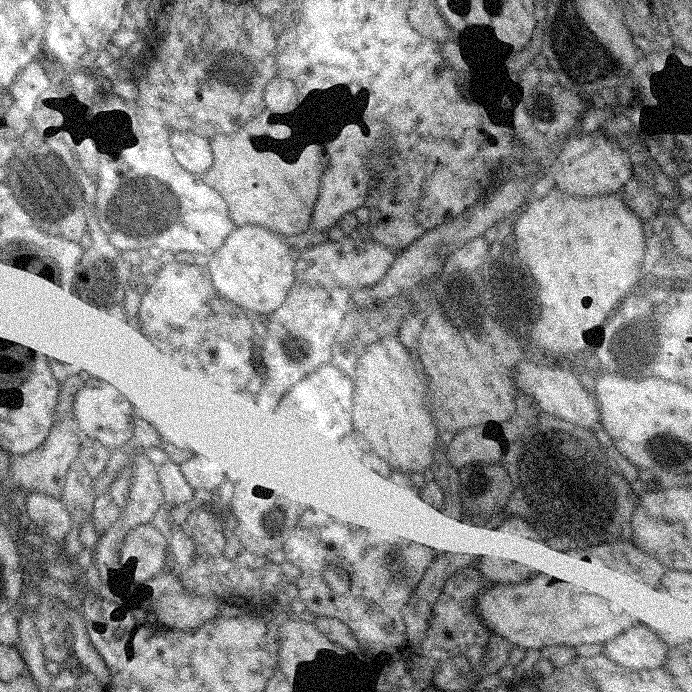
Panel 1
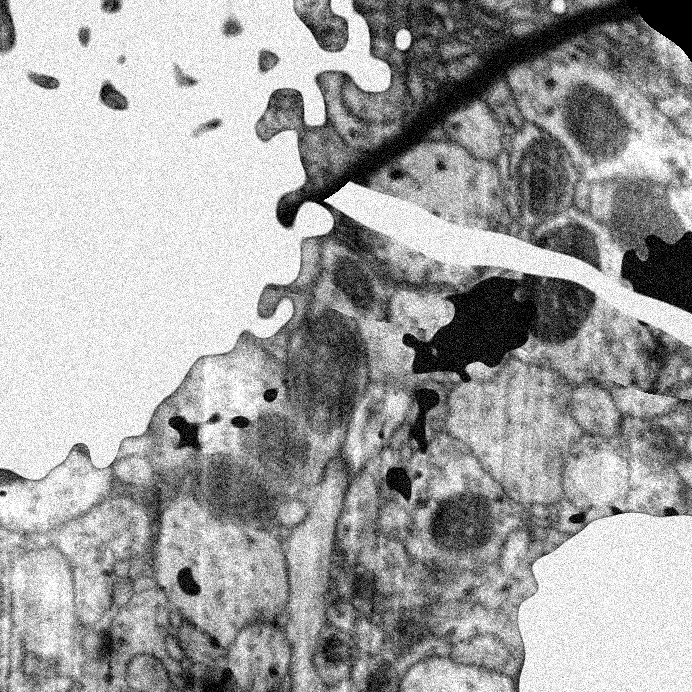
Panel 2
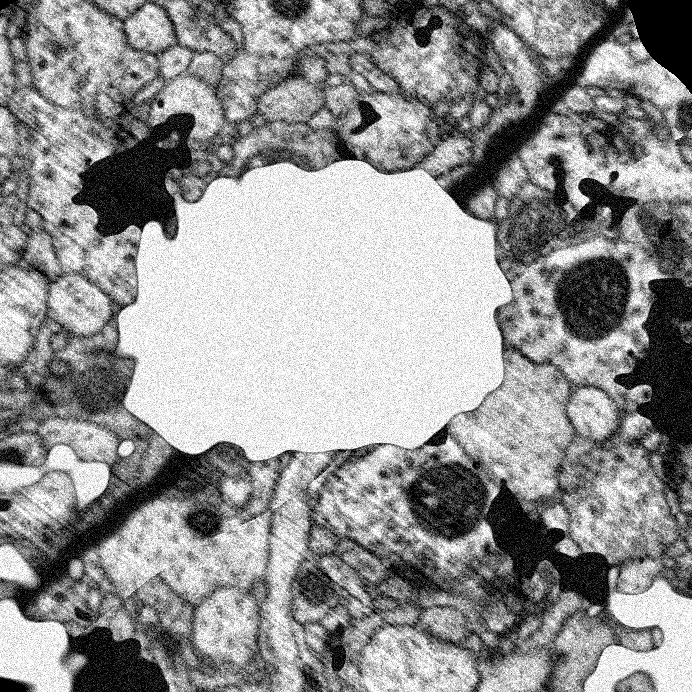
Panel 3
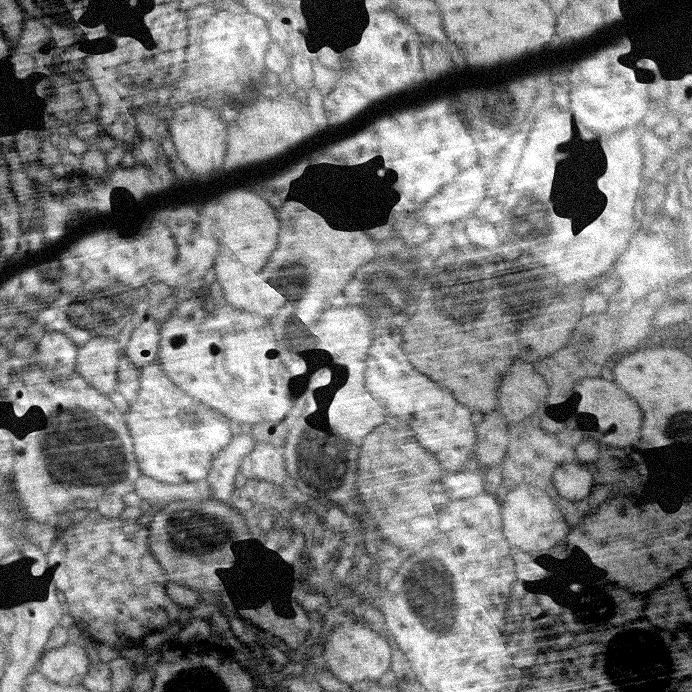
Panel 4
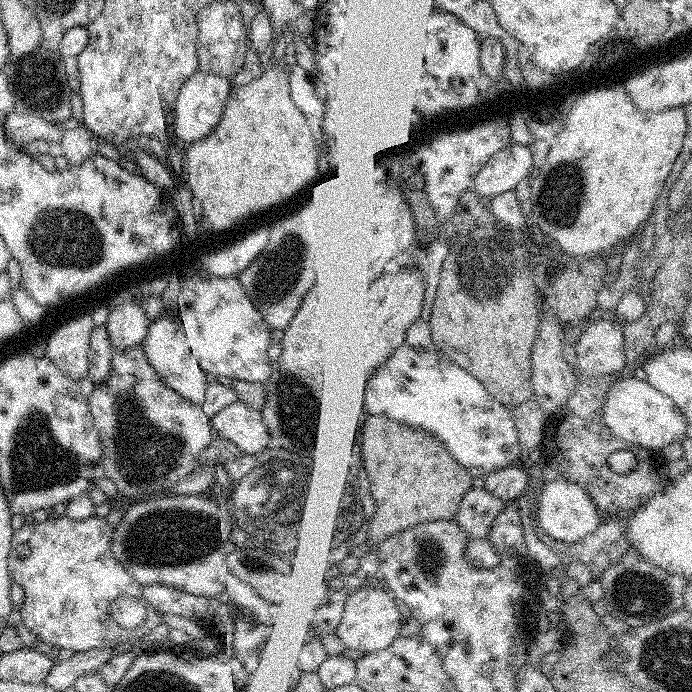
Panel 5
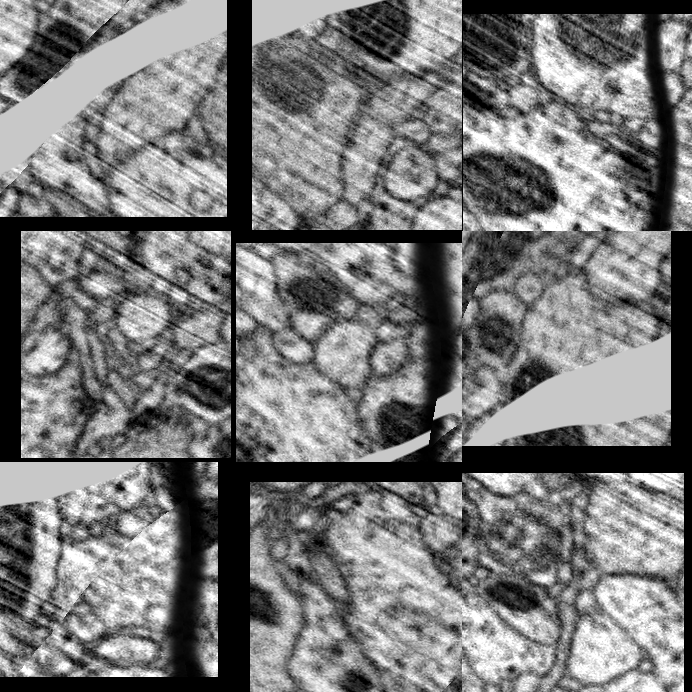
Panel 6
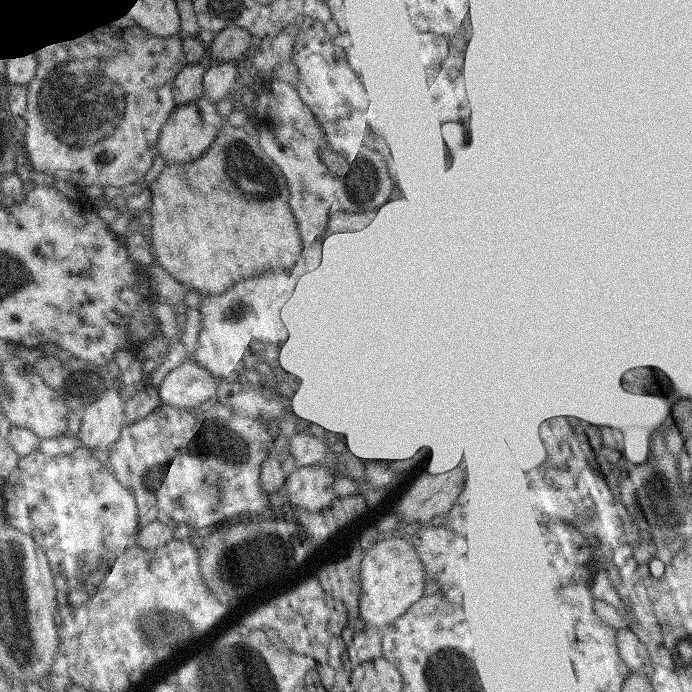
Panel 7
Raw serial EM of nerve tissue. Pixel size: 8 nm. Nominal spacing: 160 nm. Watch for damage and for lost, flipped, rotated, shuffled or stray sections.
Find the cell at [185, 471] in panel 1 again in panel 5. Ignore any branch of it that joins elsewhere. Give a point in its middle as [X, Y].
[243, 425]

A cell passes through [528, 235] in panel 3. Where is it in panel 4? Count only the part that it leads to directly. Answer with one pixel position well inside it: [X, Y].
[99, 308]

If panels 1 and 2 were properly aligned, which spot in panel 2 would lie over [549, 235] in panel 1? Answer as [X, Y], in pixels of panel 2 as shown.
[251, 553]

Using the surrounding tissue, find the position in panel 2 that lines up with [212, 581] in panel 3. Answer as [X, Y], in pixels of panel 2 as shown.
[241, 642]

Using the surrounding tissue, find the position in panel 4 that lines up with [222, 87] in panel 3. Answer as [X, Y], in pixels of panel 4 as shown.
[302, 658]

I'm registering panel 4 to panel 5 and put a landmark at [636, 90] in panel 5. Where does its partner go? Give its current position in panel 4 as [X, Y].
[592, 93]

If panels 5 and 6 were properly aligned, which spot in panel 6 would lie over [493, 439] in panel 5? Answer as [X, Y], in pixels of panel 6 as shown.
[61, 247]

